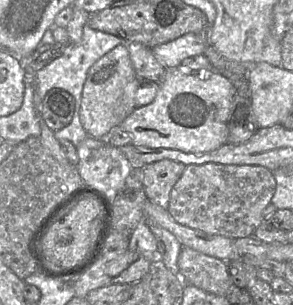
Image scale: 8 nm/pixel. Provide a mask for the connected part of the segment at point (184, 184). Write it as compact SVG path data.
M219 163L186 166L171 190L167 211L181 225L231 239L253 236L263 222L263 211L271 203L276 180L271 170L258 165L225 165Z

